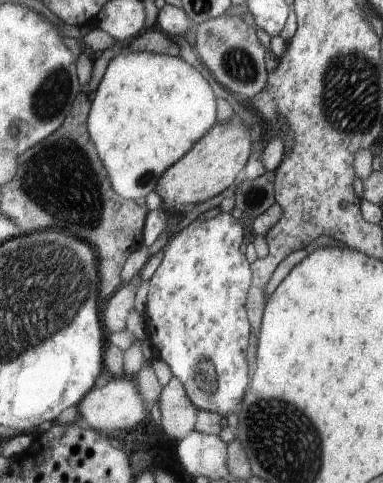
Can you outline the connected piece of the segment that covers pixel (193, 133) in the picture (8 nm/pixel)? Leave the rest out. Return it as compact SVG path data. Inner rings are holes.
M126 49L110 60L95 94L88 119L90 138L94 140L114 192L124 200L144 198L151 193L160 176L191 151L216 124L216 98L212 86L181 57Z

